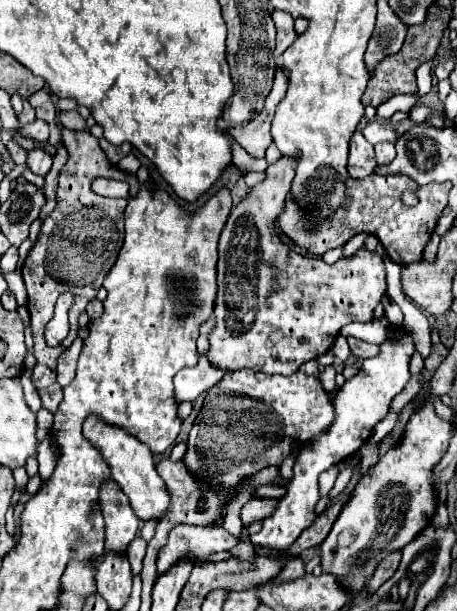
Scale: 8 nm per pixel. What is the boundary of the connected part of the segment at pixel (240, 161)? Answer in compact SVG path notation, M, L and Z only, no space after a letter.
M229 130L223 131L225 136L231 142L231 149L233 155L233 164L240 168L246 168L250 171L265 172L268 163L265 158L255 159L251 157L234 139L234 137L229 133Z

